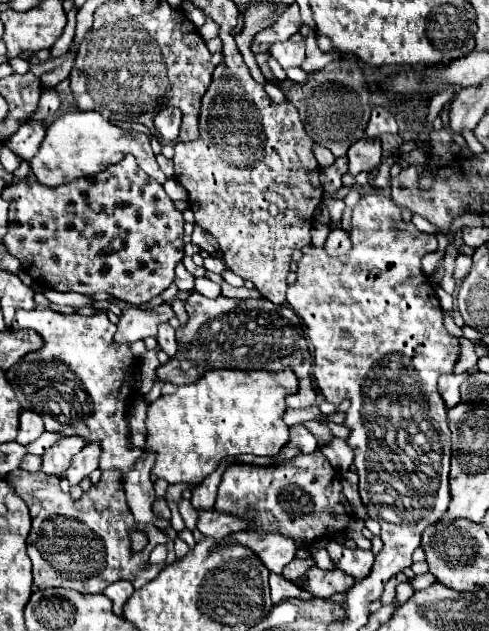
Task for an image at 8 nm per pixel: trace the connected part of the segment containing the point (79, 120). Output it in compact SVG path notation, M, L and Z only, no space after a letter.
M74 111L74 113L62 113L54 123L46 127L46 137L40 145L40 151L32 157L30 169L40 183L58 187L62 183L70 183L84 175L96 175L106 167L118 163L128 153L136 157L140 169L144 169L152 179L156 179L158 183L166 181L166 175L160 171L152 147L148 143L148 137L144 133L126 131L110 123L96 111L86 111L86 113Z

